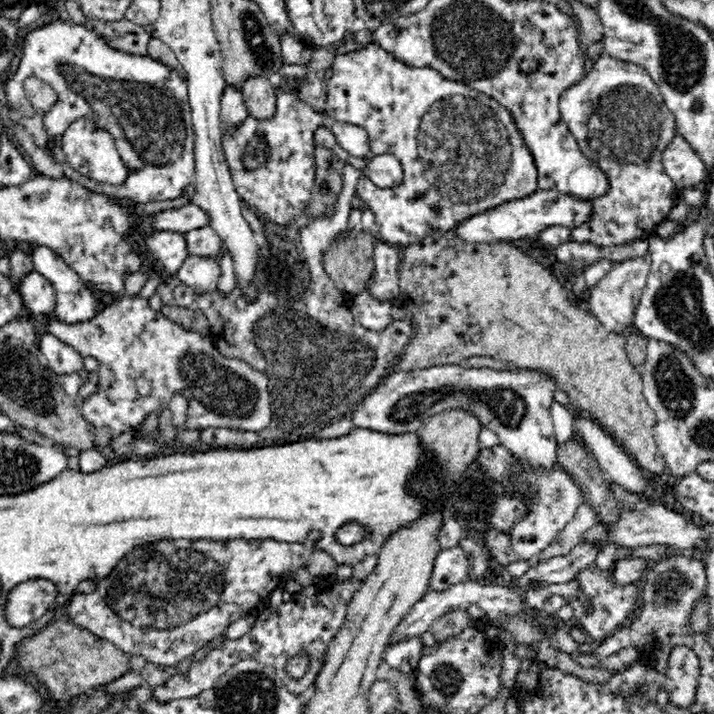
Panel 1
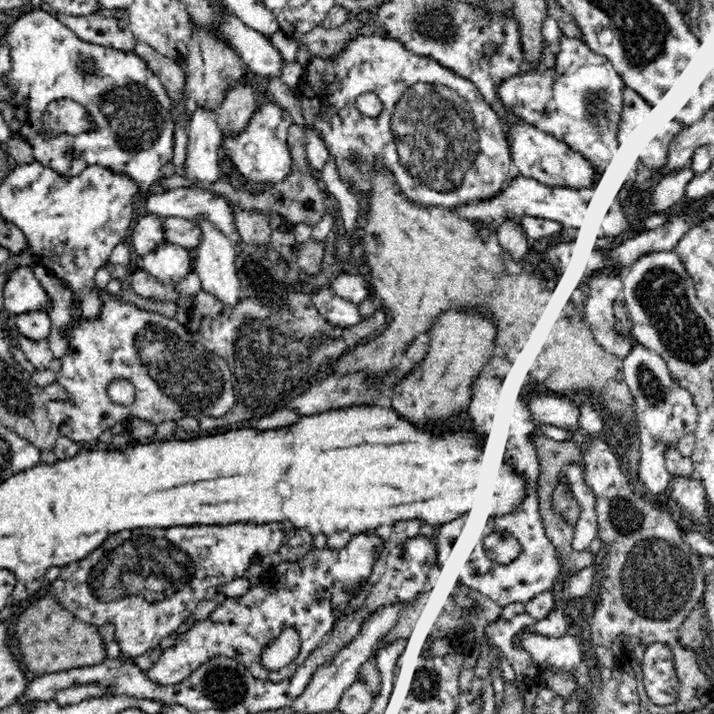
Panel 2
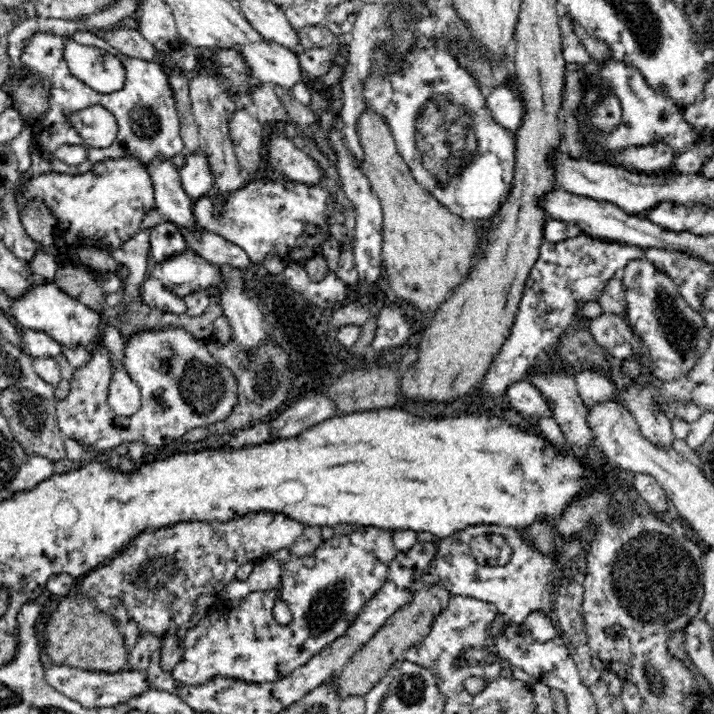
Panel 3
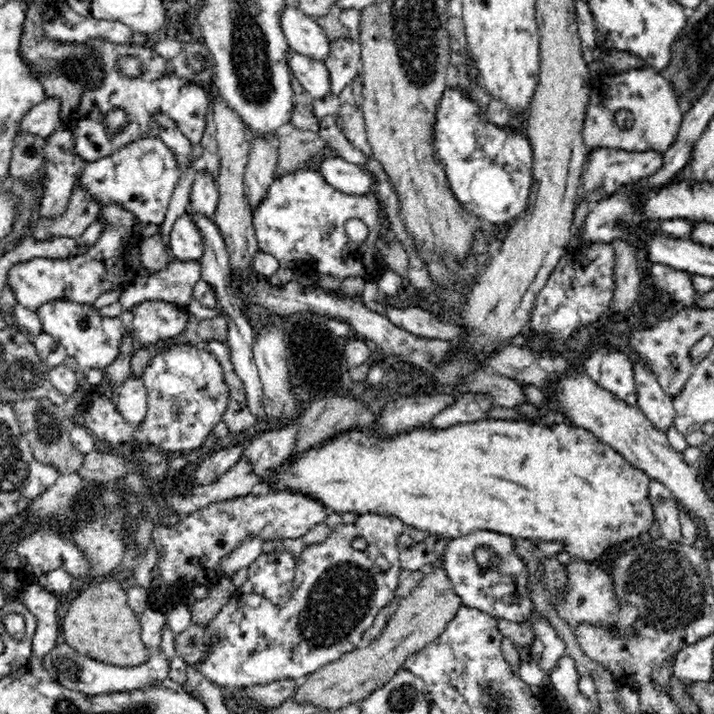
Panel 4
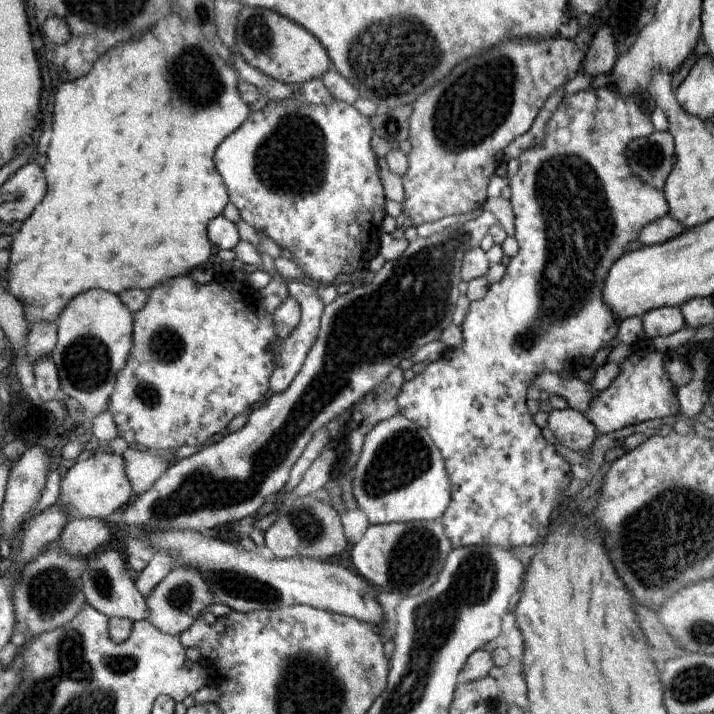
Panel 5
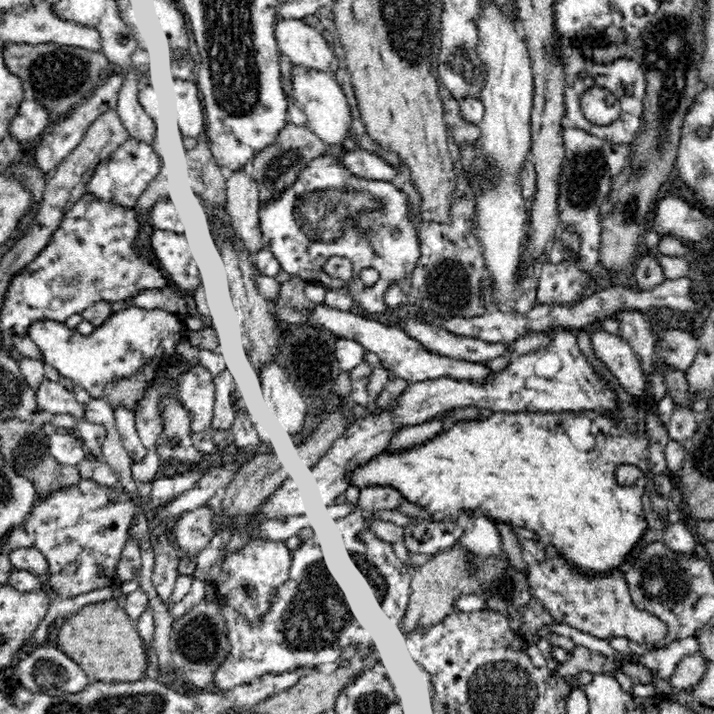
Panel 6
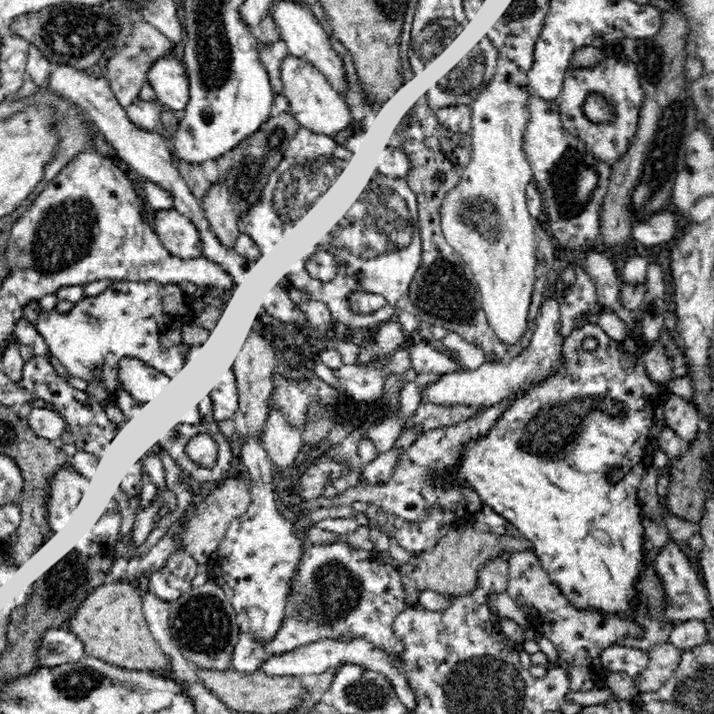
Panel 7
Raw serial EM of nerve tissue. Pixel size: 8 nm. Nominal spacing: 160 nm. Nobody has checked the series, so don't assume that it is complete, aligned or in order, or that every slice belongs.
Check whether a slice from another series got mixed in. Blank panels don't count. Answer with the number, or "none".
5

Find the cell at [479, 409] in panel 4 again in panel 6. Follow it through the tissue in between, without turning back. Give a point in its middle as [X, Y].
[409, 436]

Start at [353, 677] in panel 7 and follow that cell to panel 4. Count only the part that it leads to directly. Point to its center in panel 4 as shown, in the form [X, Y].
[399, 709]

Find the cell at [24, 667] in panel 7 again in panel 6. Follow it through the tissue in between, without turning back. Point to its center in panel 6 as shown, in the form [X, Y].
[23, 444]

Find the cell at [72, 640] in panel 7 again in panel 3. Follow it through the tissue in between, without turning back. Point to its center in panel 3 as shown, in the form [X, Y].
[91, 689]

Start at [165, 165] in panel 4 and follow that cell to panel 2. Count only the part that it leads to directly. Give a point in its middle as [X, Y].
[74, 223]

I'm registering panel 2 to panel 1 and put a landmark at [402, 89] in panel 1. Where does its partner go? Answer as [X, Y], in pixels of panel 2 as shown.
[371, 77]

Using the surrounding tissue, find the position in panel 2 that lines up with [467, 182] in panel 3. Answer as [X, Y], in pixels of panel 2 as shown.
[460, 178]

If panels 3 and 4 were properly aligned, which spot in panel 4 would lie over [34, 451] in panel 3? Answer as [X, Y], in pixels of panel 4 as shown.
[44, 445]

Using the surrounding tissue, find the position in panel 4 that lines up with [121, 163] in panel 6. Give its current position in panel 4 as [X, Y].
[148, 156]

